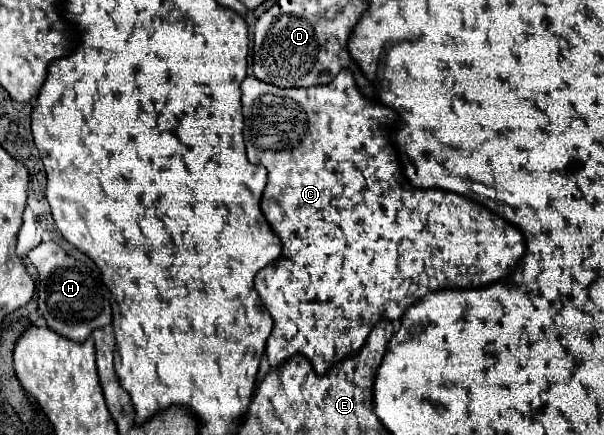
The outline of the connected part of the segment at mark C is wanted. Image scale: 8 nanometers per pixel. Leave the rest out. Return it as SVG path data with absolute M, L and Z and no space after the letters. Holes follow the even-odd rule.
M343 69L341 75L337 75L329 85L316 85L305 87L305 89L303 87L279 89L274 85L261 83L253 75L247 75L241 83L241 91L243 91L241 101L243 101L243 115L245 115L243 137L245 137L245 145L247 145L247 157L251 163L259 163L269 171L265 199L261 201L261 209L263 209L267 221L271 223L273 231L283 241L283 255L281 255L279 263L273 263L255 275L255 289L275 321L273 331L267 339L267 357L269 357L271 367L283 363L285 359L289 359L295 353L301 353L311 361L313 369L319 375L323 375L333 363L345 359L347 355L357 353L363 347L373 325L379 319L383 319L385 313L387 313L387 319L391 319L391 321L401 319L403 313L407 311L407 307L427 291L439 291L439 289L447 289L447 287L459 287L459 289L487 287L493 281L499 281L505 275L509 275L509 271L513 271L513 267L517 267L517 263L521 261L521 255L525 255L525 237L521 235L521 231L517 227L513 227L511 223L507 223L505 219L501 219L499 215L491 213L487 207L479 205L477 201L473 201L469 197L449 193L443 189L421 189L421 187L409 185L409 181L403 175L401 163L397 159L397 149L395 149L395 145L391 145L391 137L389 137L391 135L389 127L393 127L393 131L395 131L399 115L393 109L385 107L383 103L365 99L361 95L361 91L357 89L351 71ZM405 279L415 279L415 283L403 285Z

